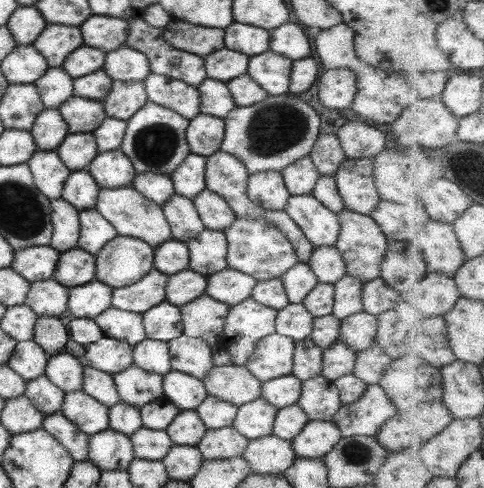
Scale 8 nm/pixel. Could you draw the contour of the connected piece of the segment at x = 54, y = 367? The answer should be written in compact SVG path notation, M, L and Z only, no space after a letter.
M60 352L47 358L43 375L63 393L81 390L82 362L71 354Z

